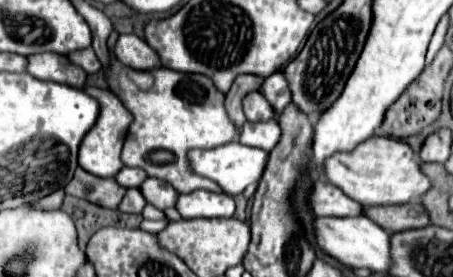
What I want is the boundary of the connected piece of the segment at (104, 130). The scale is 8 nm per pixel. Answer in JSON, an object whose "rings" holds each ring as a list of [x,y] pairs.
{"rings":[[[86,86],[84,90],[100,102],[100,116],[98,116],[98,124],[88,132],[88,136],[84,136],[84,144],[80,144],[80,166],[94,176],[114,178],[124,168],[124,162],[120,160],[120,152],[124,146],[124,136],[128,134],[128,128],[132,124],[132,114],[114,92],[90,88],[90,86]]]}

